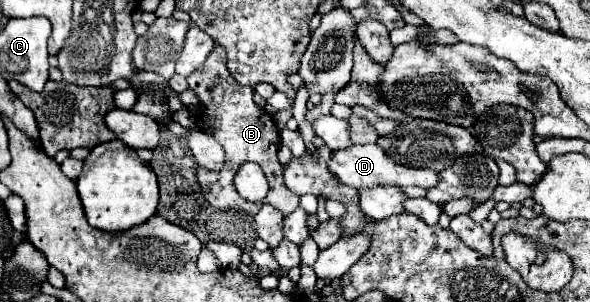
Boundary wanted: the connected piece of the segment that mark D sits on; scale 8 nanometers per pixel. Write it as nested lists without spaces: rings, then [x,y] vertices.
[[[354,145],[342,151],[332,151],[332,157],[328,159],[328,171],[342,181],[348,187],[354,189],[364,189],[364,187],[380,187],[380,185],[398,185],[398,187],[408,187],[408,185],[418,185],[418,187],[434,187],[438,183],[438,173],[430,169],[412,169],[412,167],[402,167],[396,165],[394,161],[388,159],[388,155],[376,145]]]

